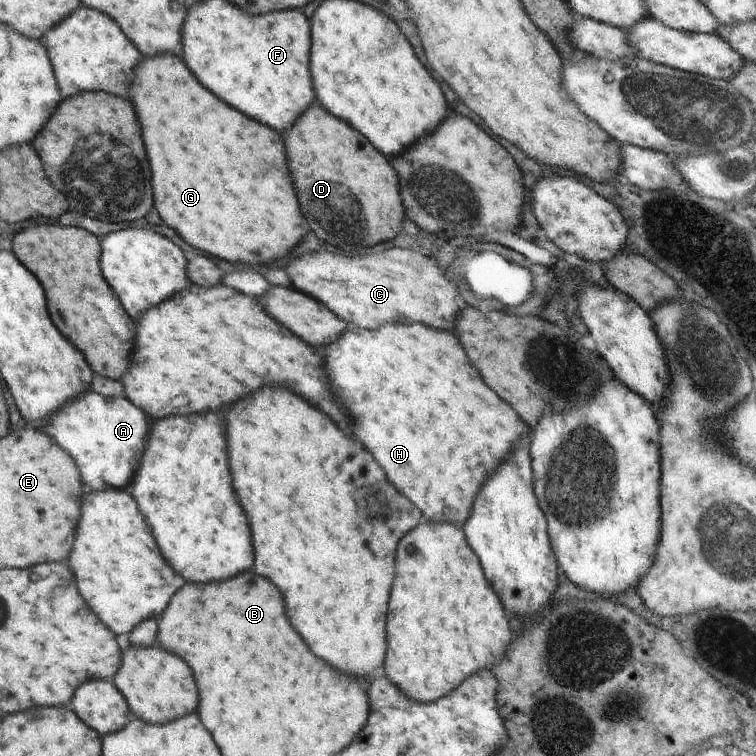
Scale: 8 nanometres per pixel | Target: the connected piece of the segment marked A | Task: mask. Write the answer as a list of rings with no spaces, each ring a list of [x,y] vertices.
[[[86,391],[57,409],[45,422],[44,430],[73,458],[86,490],[103,491],[108,487],[124,490],[139,467],[152,420],[126,396],[108,398]]]

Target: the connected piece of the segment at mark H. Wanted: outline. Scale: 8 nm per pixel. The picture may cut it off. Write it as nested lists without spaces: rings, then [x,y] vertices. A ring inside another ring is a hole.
[[[388,323],[376,330],[363,329],[355,324],[347,324],[344,334],[337,341],[320,350],[323,353],[325,369],[330,376],[330,382],[334,386],[337,399],[342,404],[342,409],[348,408],[348,412],[352,416],[348,428],[364,444],[365,449],[376,458],[376,462],[386,472],[388,482],[420,509],[423,520],[435,523],[452,523],[462,528],[472,514],[473,504],[480,488],[484,486],[485,481],[497,468],[496,464],[500,465],[502,460],[515,448],[515,445],[523,440],[529,426],[520,420],[517,412],[514,412],[504,400],[500,400],[484,384],[484,380],[480,378],[476,368],[472,368],[472,364],[468,364],[468,356],[466,356],[464,348],[460,348],[460,342],[458,342],[456,334],[429,328],[422,323]]]

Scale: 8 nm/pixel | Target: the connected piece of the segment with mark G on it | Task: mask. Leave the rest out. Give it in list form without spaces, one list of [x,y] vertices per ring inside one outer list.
[[[164,53],[157,57],[144,57],[139,67],[135,70],[132,86],[129,88],[132,104],[136,108],[142,134],[144,134],[144,146],[148,154],[148,162],[152,166],[152,186],[154,186],[154,208],[158,210],[164,225],[176,231],[182,240],[185,240],[190,246],[204,250],[216,258],[228,260],[228,262],[246,262],[246,264],[270,264],[274,260],[284,258],[286,254],[292,252],[294,246],[298,246],[306,234],[302,228],[302,214],[300,206],[296,202],[296,192],[292,186],[292,178],[286,166],[286,154],[284,154],[284,138],[280,132],[258,124],[256,120],[244,116],[242,112],[230,108],[226,102],[222,102],[218,96],[208,92],[188,70],[188,66],[172,53]]]

